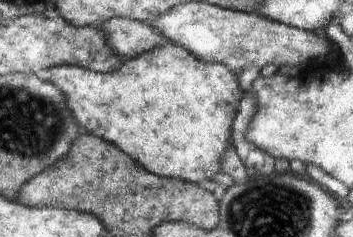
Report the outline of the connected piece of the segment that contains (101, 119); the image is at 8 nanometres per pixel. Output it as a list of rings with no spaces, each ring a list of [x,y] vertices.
[[[168,43],[128,59],[122,73],[104,75],[82,66],[58,66],[46,73],[70,97],[70,109],[78,113],[84,129],[126,149],[150,173],[196,184],[220,171],[241,86],[238,74],[225,65],[202,61],[184,47]]]

